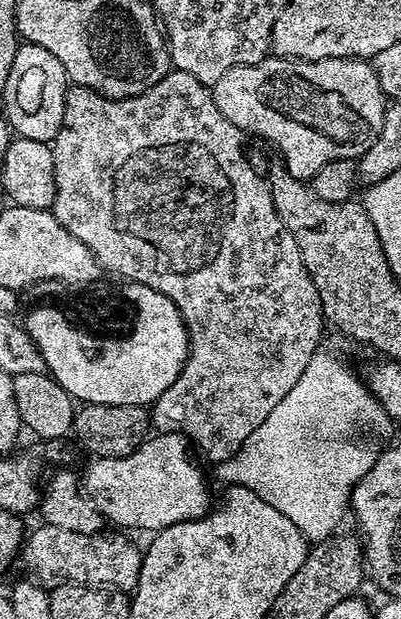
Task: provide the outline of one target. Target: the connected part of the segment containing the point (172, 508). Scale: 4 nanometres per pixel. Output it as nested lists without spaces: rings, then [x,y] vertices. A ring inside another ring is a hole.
[[[170,433],[156,436],[156,439],[148,438],[125,457],[92,458],[87,472],[82,472],[81,486],[87,498],[93,501],[108,524],[119,526],[116,528],[132,527],[148,533],[164,531],[175,523],[201,518],[212,506],[203,471],[191,460],[192,448],[188,440]]]

